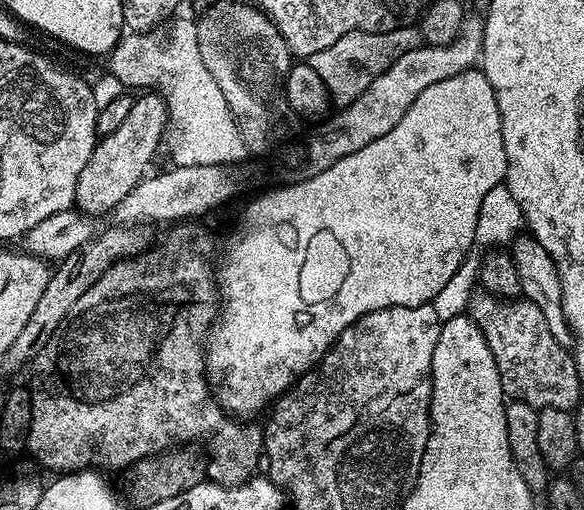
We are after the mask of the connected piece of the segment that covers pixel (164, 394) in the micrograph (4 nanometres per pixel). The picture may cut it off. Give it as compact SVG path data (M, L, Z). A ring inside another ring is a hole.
M176 222L167 229L168 237L164 241L157 243L148 249L147 252L141 252L139 256L131 256L129 260L119 260L113 268L108 268L74 302L70 314L62 322L60 329L42 346L42 350L36 355L35 360L30 365L32 372L32 384L30 391L32 393L32 417L28 427L28 439L26 441L27 451L32 451L32 456L37 460L35 463L41 469L53 468L53 473L63 474L65 472L79 472L81 470L104 468L117 468L123 470L129 464L138 462L147 456L157 456L160 452L167 452L173 446L183 445L185 442L200 442L196 440L205 440L208 443L206 447L206 459L208 470L206 473L209 481L217 484L241 484L243 480L252 479L256 468L261 467L262 457L264 456L264 429L256 422L241 422L225 412L216 402L212 395L206 379L206 351L200 343L204 340L204 335L208 332L208 327L218 320L218 280L214 275L214 264L211 264L203 252L212 244L212 236L204 228L199 228L196 222Z

